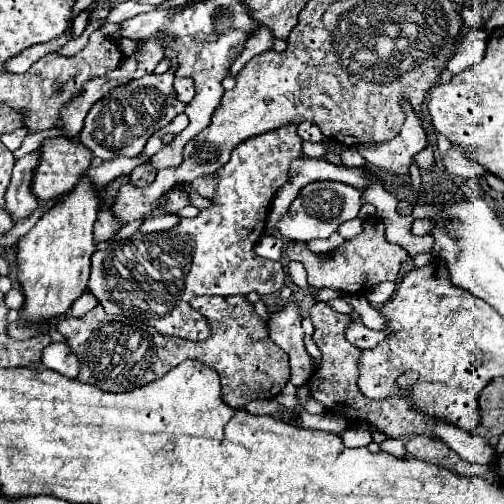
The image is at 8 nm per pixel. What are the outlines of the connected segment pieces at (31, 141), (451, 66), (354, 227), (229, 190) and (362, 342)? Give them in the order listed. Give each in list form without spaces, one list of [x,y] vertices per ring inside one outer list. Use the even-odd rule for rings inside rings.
[[[52,128],[42,132],[30,134],[24,139],[21,146],[13,152],[13,156],[17,160],[26,154],[36,151],[43,139],[62,136],[63,134],[64,131],[59,128]]]
[[[474,28],[470,30],[458,44],[456,48],[456,54],[448,60],[448,70],[452,74],[464,70],[466,66],[482,60],[484,52],[486,52],[486,40],[488,40],[488,32],[482,30],[482,28]]]
[[[354,218],[354,220],[348,220],[348,222],[340,224],[338,234],[348,240],[348,238],[354,238],[360,232],[360,228],[362,228],[362,220],[360,218]]]
[[[287,124],[278,130],[262,134],[260,138],[252,138],[252,142],[242,142],[240,146],[236,146],[236,150],[232,150],[230,162],[224,164],[220,170],[216,170],[218,186],[216,186],[214,196],[210,198],[212,206],[200,210],[196,218],[180,218],[180,224],[176,224],[174,228],[170,228],[170,230],[166,230],[166,232],[156,232],[156,234],[142,234],[142,232],[136,232],[134,236],[130,236],[130,238],[126,238],[126,240],[110,242],[108,246],[98,248],[98,250],[92,254],[92,274],[90,274],[90,282],[88,282],[88,292],[100,302],[100,306],[106,310],[106,314],[112,314],[112,316],[124,314],[124,316],[130,316],[130,318],[134,318],[134,320],[146,322],[148,326],[156,328],[156,330],[158,330],[160,334],[164,334],[164,336],[178,336],[178,338],[186,338],[186,340],[200,340],[200,338],[206,338],[206,336],[208,336],[208,322],[206,322],[206,318],[202,318],[200,312],[194,312],[194,310],[192,310],[190,298],[194,298],[194,296],[198,296],[198,294],[250,294],[250,292],[256,292],[256,294],[262,296],[262,294],[274,294],[274,292],[278,292],[278,290],[284,286],[284,270],[282,270],[282,264],[258,256],[258,254],[254,252],[254,244],[256,244],[256,242],[264,236],[264,232],[266,232],[266,218],[268,218],[270,202],[272,202],[276,190],[288,180],[288,166],[290,166],[290,162],[292,162],[294,158],[300,158],[300,156],[302,156],[302,150],[300,150],[302,138],[297,134],[297,126],[298,124]]]
[[[354,318],[348,328],[346,328],[346,340],[358,348],[374,348],[386,334],[384,332],[378,332],[378,330],[370,330],[366,328],[364,324],[358,318]]]

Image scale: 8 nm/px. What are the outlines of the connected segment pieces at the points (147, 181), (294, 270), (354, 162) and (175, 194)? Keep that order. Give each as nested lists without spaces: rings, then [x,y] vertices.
[[[142,164],[142,166],[134,168],[134,172],[132,172],[132,176],[130,176],[130,182],[132,182],[134,186],[138,186],[138,188],[146,188],[146,186],[150,186],[150,184],[154,182],[156,175],[157,171],[151,164]]]
[[[290,262],[290,264],[288,264],[288,274],[290,274],[290,280],[292,280],[296,286],[300,286],[300,288],[304,288],[304,290],[310,290],[310,292],[314,292],[314,296],[316,296],[316,290],[308,284],[306,268],[304,268],[300,262]]]
[[[346,148],[346,150],[342,150],[340,160],[342,160],[346,166],[362,166],[362,164],[366,164],[366,160],[360,156],[358,148]]]
[[[170,190],[170,212],[174,214],[174,212],[178,212],[180,208],[184,208],[184,206],[188,206],[190,202],[188,202],[188,198],[184,198],[184,194],[180,194],[178,190]]]

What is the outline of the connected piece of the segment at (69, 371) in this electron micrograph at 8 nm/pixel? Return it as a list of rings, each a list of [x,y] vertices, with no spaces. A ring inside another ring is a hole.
[[[52,342],[50,346],[46,346],[42,352],[42,366],[56,370],[68,378],[76,378],[80,372],[80,360],[66,342],[62,344]]]

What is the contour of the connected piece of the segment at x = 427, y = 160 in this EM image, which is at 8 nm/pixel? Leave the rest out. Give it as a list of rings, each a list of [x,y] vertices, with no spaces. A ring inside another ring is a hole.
[[[426,146],[418,156],[416,156],[416,164],[422,168],[422,170],[428,170],[432,164],[434,164],[434,152],[430,146]]]

